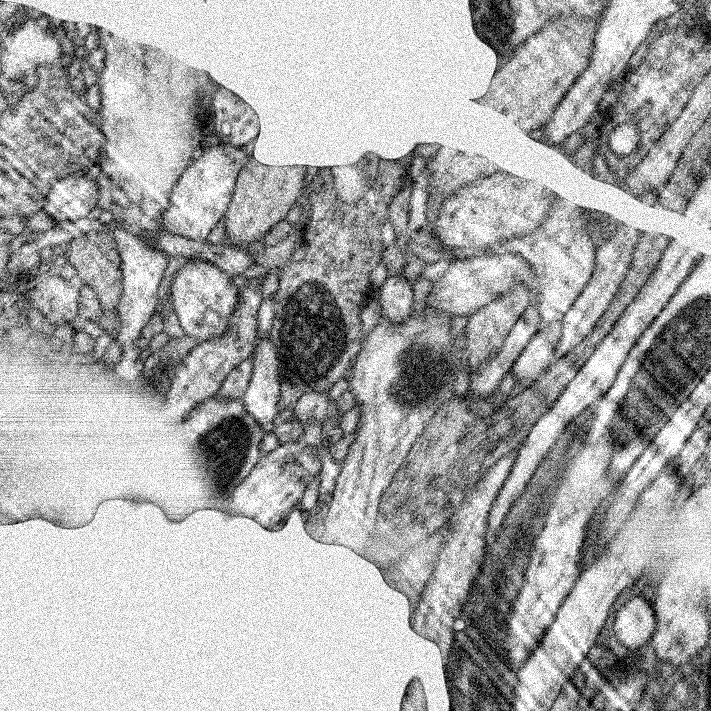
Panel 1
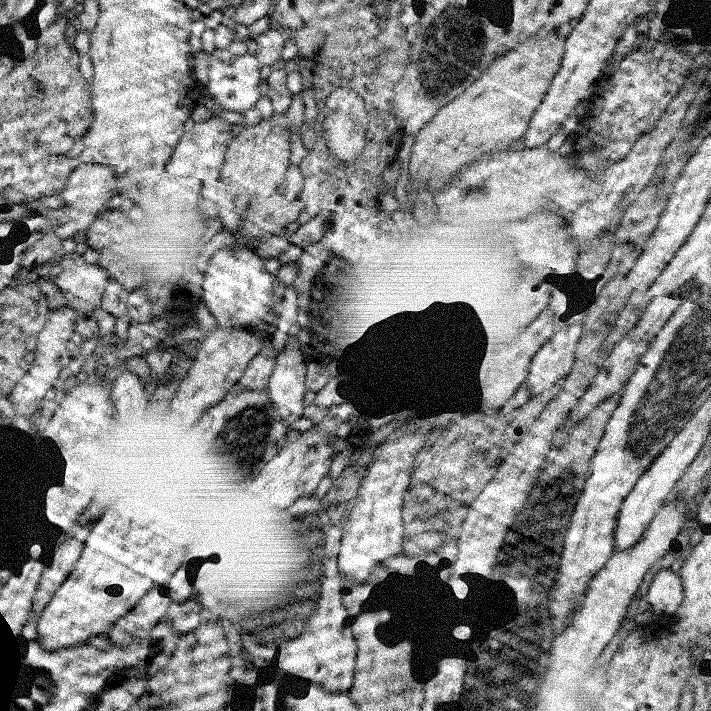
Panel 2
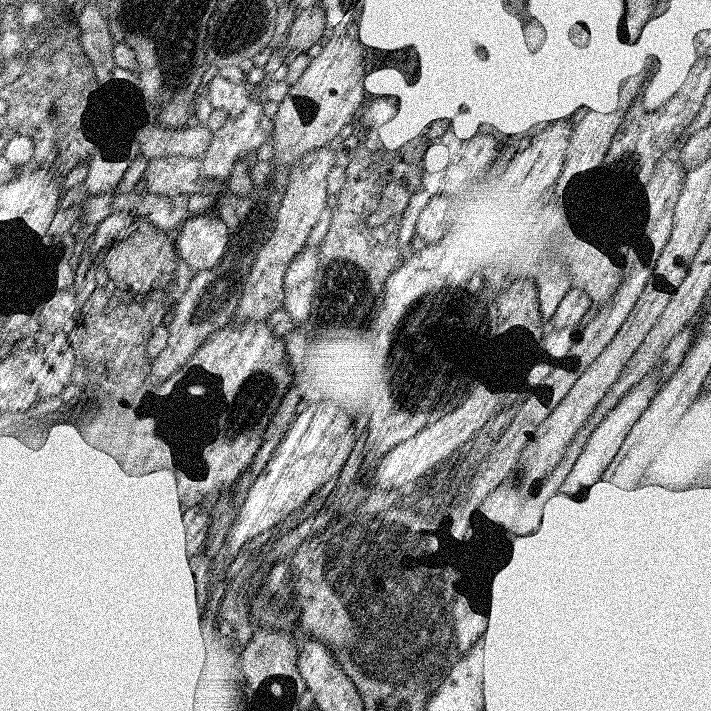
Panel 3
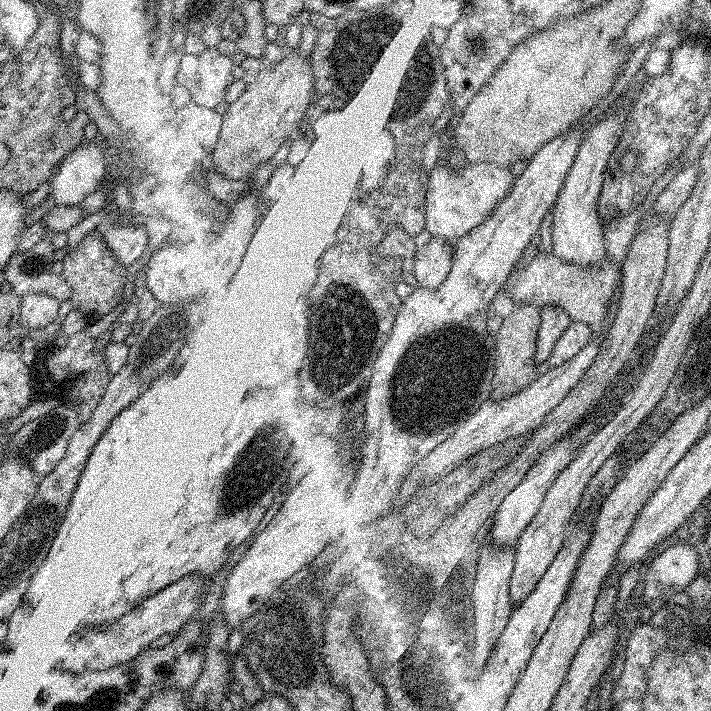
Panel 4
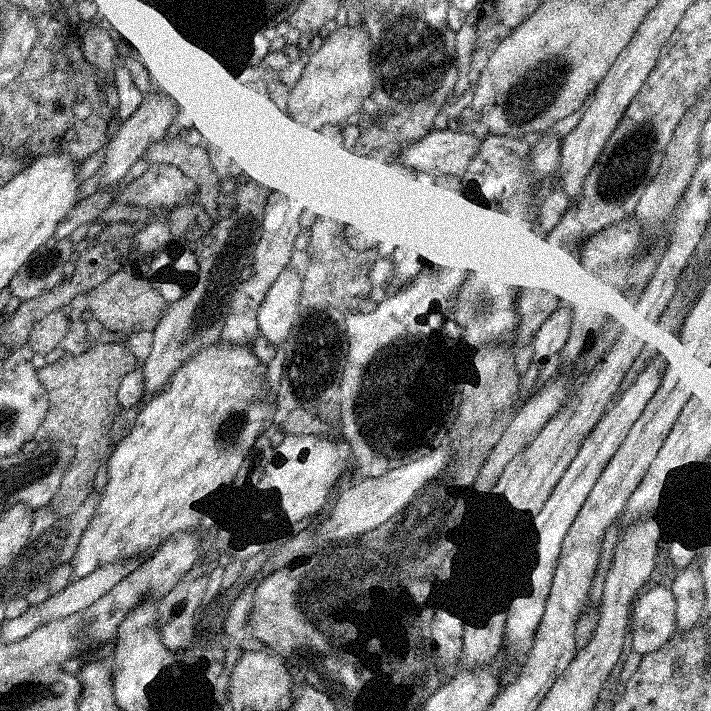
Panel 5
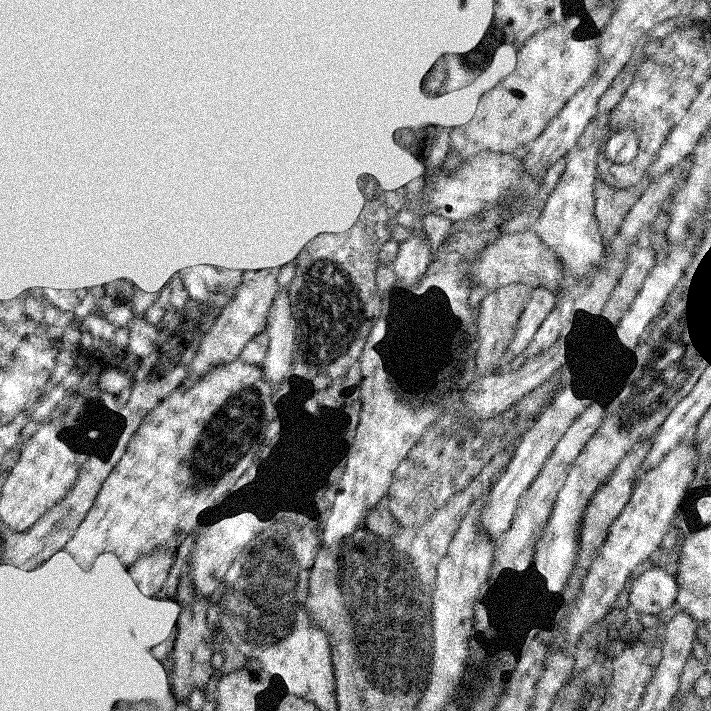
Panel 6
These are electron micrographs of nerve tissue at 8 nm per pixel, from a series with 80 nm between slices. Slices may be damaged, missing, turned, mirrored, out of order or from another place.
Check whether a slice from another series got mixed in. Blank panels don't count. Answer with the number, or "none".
none

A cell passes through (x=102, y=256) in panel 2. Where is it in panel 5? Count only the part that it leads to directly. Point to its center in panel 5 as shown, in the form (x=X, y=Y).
(x=128, y=304)

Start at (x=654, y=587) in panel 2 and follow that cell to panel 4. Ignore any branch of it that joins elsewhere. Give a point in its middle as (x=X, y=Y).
(x=672, y=572)

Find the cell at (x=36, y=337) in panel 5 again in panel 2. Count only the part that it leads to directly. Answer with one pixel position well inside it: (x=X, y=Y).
(x=84, y=285)

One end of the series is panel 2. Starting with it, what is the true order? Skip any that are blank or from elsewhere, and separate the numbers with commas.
2, 1, 6, 4, 3, 5

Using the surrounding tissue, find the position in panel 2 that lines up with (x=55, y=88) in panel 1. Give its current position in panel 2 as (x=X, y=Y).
(x=52, y=53)

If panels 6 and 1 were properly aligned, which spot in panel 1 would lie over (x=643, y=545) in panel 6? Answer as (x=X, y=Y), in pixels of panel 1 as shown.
(x=631, y=570)

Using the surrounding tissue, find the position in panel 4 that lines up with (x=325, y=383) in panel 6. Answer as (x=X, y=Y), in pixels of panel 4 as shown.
(x=333, y=402)

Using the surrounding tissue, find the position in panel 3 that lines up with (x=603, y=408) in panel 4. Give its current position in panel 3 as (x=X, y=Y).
(x=598, y=375)

